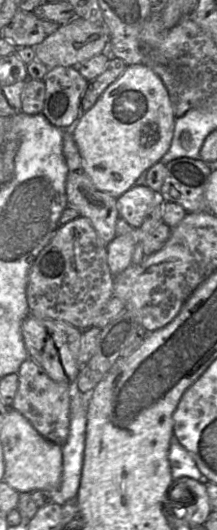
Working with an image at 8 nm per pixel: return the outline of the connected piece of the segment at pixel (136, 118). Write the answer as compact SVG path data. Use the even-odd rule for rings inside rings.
M130 65L110 84L95 105L82 112L70 129L78 147L83 167L94 186L114 198L119 198L134 186L140 175L158 163L168 152L174 135L176 117L164 83L149 67Z

